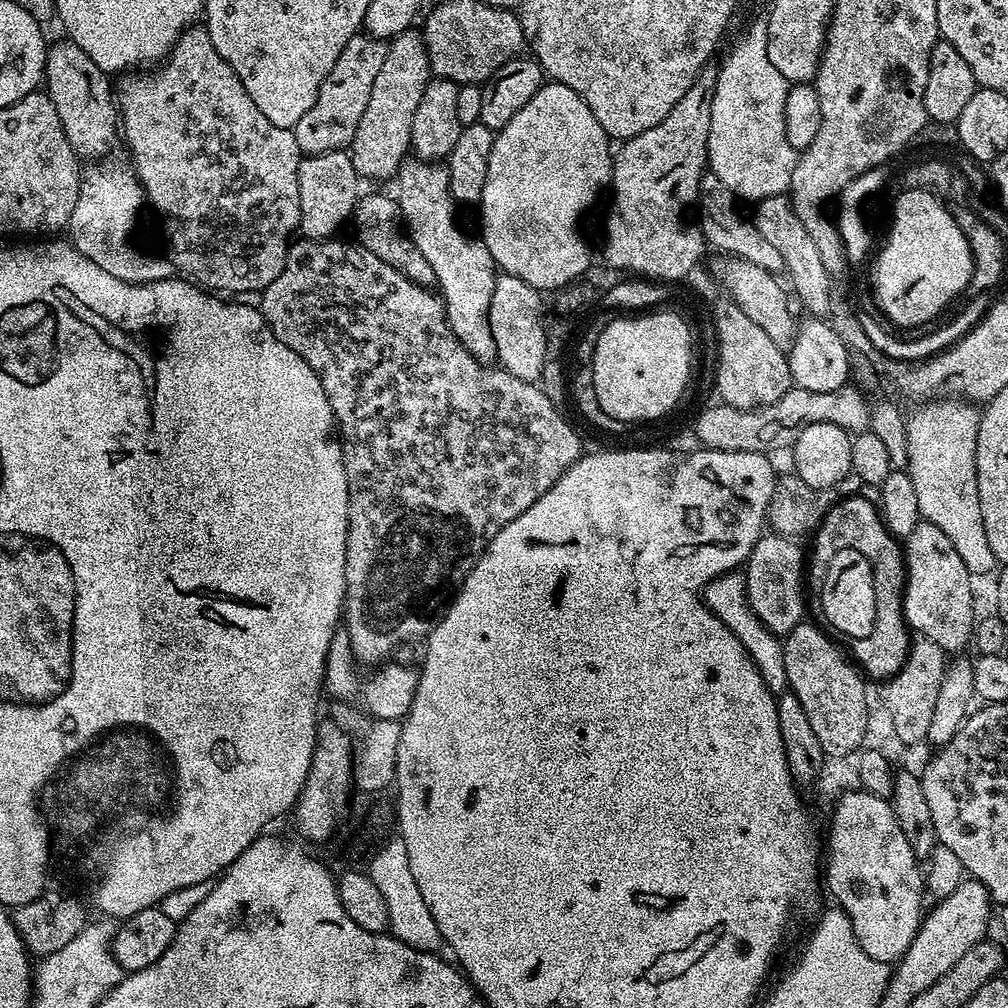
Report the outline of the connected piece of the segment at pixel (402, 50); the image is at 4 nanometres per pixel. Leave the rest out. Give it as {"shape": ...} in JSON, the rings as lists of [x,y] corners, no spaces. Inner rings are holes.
{"shape":[[[404,31],[387,41],[386,58],[374,77],[374,86],[370,86],[366,110],[362,118],[358,118],[358,130],[350,145],[350,155],[357,176],[365,181],[391,181],[412,147],[414,110],[418,110],[422,90],[426,90],[430,79],[424,38],[419,31],[414,31]]]}

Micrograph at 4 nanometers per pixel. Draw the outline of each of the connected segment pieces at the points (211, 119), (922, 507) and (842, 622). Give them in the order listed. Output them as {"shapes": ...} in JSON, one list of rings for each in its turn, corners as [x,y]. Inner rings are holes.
{"shapes":[[[[193,26],[187,28],[184,33],[176,39],[176,45],[172,51],[168,53],[166,62],[159,65],[157,72],[148,72],[152,70],[140,70],[135,73],[133,80],[128,80],[124,85],[118,88],[118,116],[122,121],[122,140],[128,143],[128,152],[132,169],[136,171],[136,176],[140,179],[140,187],[144,189],[144,199],[147,207],[152,207],[152,212],[156,215],[156,220],[160,223],[160,232],[164,235],[164,252],[169,264],[181,277],[187,278],[189,281],[195,282],[199,287],[205,290],[211,290],[216,294],[225,294],[224,292],[237,292],[243,294],[245,292],[263,293],[266,286],[270,286],[270,282],[274,282],[274,278],[278,278],[278,274],[282,274],[282,266],[286,266],[286,254],[288,253],[288,245],[293,243],[294,233],[300,227],[300,207],[298,206],[298,166],[302,159],[302,153],[298,142],[294,138],[291,128],[283,128],[282,126],[274,126],[274,122],[270,122],[270,118],[266,118],[266,114],[262,114],[262,110],[258,110],[258,106],[254,106],[250,94],[246,94],[246,86],[242,86],[242,82],[238,82],[238,74],[234,74],[234,70],[230,70],[230,66],[226,62],[226,58],[222,58],[222,54],[218,54],[218,50],[214,50],[214,42],[210,42],[210,34],[207,27]]],[[[944,398],[939,402],[924,402],[912,417],[906,420],[906,442],[908,443],[909,478],[914,482],[918,493],[918,510],[921,520],[929,520],[946,538],[950,538],[954,550],[962,558],[966,570],[972,574],[981,574],[997,567],[998,561],[990,542],[986,539],[986,526],[982,526],[982,506],[978,502],[978,474],[976,473],[976,443],[980,412],[977,405],[960,398]]],[[[838,550],[838,554],[834,554],[834,558],[830,559],[830,566],[826,567],[818,602],[822,606],[823,623],[833,633],[841,632],[842,635],[848,636],[849,641],[866,638],[870,630],[874,630],[876,617],[874,574],[870,562],[862,558],[858,550]]]]}

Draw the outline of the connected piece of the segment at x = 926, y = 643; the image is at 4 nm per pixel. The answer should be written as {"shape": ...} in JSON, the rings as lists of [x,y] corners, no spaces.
{"shape":[[[916,636],[908,645],[908,657],[904,665],[883,685],[884,708],[902,743],[923,745],[927,741],[930,717],[934,715],[938,690],[942,690],[945,667],[946,653],[942,646],[938,646],[938,642],[930,642],[930,638],[925,636]]]}

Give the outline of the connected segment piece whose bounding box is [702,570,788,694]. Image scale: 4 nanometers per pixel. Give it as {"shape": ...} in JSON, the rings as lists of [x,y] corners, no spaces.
{"shape":[[[733,570],[723,572],[721,576],[716,576],[708,584],[705,584],[702,599],[707,608],[732,631],[742,642],[746,654],[750,654],[752,661],[756,663],[758,674],[762,674],[762,682],[773,694],[779,694],[788,688],[786,678],[786,662],[784,661],[784,646],[781,637],[771,632],[767,626],[754,614],[754,610],[748,601],[748,591],[746,590],[746,578],[743,571]]]}

